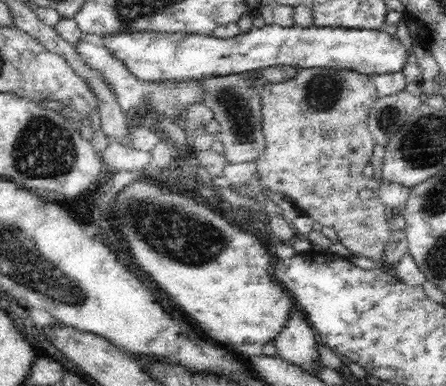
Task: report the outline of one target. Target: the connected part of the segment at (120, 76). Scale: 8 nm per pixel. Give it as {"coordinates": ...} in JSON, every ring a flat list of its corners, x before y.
{"coordinates":[[81,40,76,43,76,48,81,57,87,62,88,67,101,73,102,78,115,93,117,103,125,113,133,108,144,107,146,111,149,109,156,113,161,112,172,121,177,122,177,114,181,110,181,105,187,105,187,103,201,104,201,100,199,100,201,90,199,90,197,84,193,84,191,81,187,81,187,83,179,82,178,84,173,82,140,82,125,66,121,65,121,62,105,46,94,45]]}

